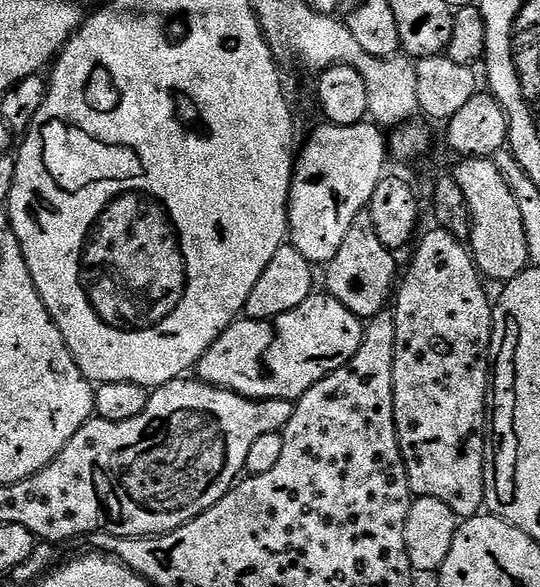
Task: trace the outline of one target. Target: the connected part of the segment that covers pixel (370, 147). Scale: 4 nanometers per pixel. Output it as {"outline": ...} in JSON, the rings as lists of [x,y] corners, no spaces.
{"outline":[[[379,124],[321,125],[299,149],[288,199],[290,242],[314,266],[326,266],[338,254],[354,218],[372,203],[374,190],[386,175],[384,163],[390,160],[390,144]]]}

